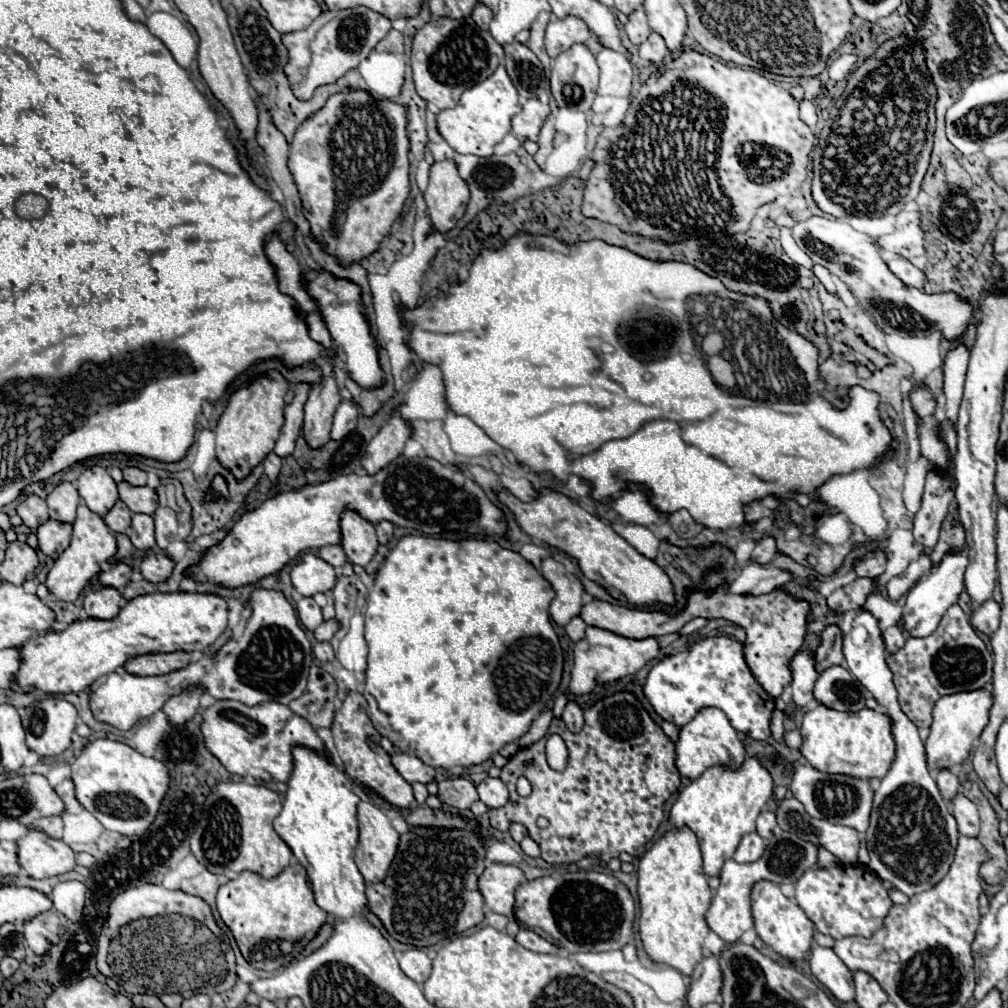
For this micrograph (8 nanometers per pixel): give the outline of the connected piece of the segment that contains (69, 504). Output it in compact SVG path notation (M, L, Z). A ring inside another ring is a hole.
M62 481L54 487L54 491L46 497L46 503L50 507L50 517L64 523L74 523L76 519L76 507L78 507L80 495L74 483Z

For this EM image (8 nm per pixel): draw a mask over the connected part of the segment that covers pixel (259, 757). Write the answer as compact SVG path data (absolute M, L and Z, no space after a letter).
M216 701L202 711L200 731L204 735L204 745L216 759L234 775L252 775L258 781L288 781L292 773L292 747L306 745L314 751L326 753L322 739L316 735L314 727L292 713L288 705L268 701L256 707L246 707L240 701Z

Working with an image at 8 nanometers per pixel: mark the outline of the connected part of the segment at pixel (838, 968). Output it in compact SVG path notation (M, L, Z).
M812 945L810 951L810 971L812 975L832 991L832 995L846 1003L854 999L854 983L852 983L852 971L838 959L838 955L820 945Z

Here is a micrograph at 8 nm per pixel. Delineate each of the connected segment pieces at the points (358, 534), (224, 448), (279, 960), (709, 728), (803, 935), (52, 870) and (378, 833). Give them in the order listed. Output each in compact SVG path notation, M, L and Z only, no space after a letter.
M344 511L344 515L340 517L340 531L342 547L350 561L366 567L378 547L374 525L360 517L358 511Z
M274 371L272 375L260 375L250 385L240 385L230 395L216 427L216 457L238 479L250 475L252 467L258 465L274 449L280 427L284 425L284 397L288 389L290 385L284 375Z
M300 863L288 865L272 879L264 879L254 871L242 871L240 877L220 887L216 903L224 923L232 929L244 959L262 971L276 971L292 963L330 919L330 915L316 905L308 875Z
M704 707L698 711L698 715L680 727L678 741L676 741L676 767L680 775L688 779L700 777L708 767L712 765L728 765L728 767L740 767L744 761L744 745L738 739L736 729L730 725L728 717L716 709L716 707Z
M758 881L752 887L752 919L758 937L786 959L804 959L810 951L814 923L804 915L804 911L792 903L776 883Z
M34 827L16 841L16 847L20 867L34 879L62 875L72 871L76 865L74 853L64 841L52 839Z
M370 801L358 803L358 825L360 839L354 861L366 883L378 883L396 855L398 833L392 829L384 811Z

